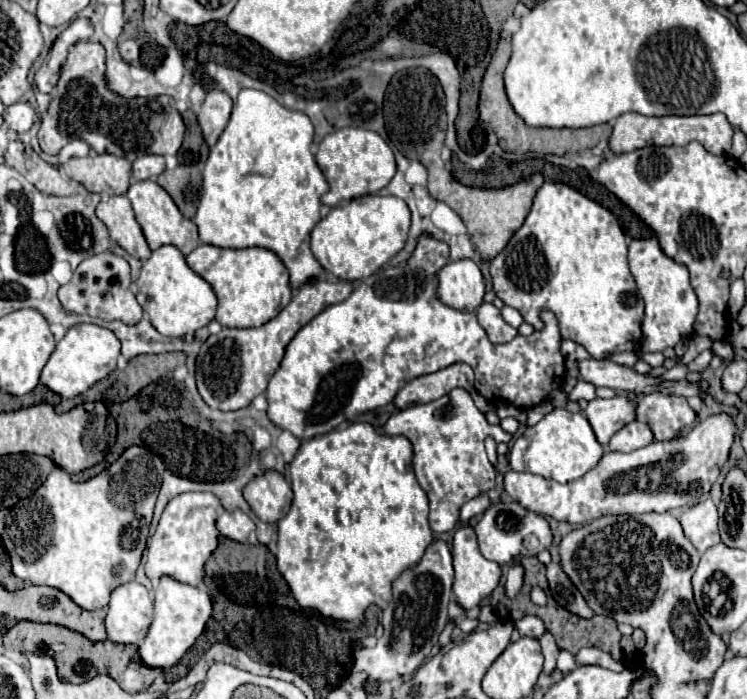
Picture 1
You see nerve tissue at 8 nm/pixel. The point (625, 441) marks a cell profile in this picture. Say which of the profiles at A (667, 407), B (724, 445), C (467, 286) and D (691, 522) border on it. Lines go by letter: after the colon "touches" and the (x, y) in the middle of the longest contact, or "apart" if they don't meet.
A: touches (646, 426)
B: touches (631, 450)
C: apart
D: apart

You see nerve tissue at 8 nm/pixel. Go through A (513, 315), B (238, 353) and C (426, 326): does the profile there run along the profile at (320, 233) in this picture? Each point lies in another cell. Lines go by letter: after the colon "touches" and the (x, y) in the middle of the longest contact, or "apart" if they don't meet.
A: apart
B: touches (339, 279)
C: touches (374, 273)

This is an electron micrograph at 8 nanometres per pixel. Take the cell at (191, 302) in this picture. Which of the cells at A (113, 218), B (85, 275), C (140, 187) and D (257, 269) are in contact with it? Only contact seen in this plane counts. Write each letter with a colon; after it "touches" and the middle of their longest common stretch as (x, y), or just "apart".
A: touches (147, 258)
B: touches (136, 298)
C: touches (174, 246)
D: touches (206, 282)

